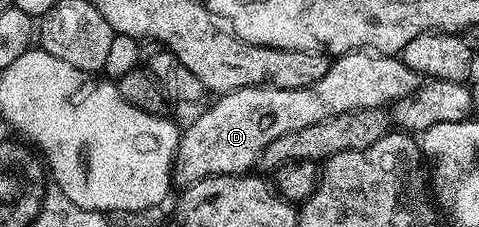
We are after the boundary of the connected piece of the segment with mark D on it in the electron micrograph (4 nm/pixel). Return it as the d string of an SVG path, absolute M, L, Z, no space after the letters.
M367 50L346 52L344 56L334 57L331 68L313 86L305 86L297 90L284 88L242 88L236 92L220 95L212 108L207 108L188 128L182 129L179 137L179 150L175 155L173 180L176 185L196 184L210 176L237 176L247 174L259 163L259 155L277 138L289 134L293 130L301 130L305 126L313 126L313 122L325 122L325 118L333 118L337 114L345 114L358 108L387 108L395 101L411 96L421 87L421 78L401 58L391 54L372 54Z

